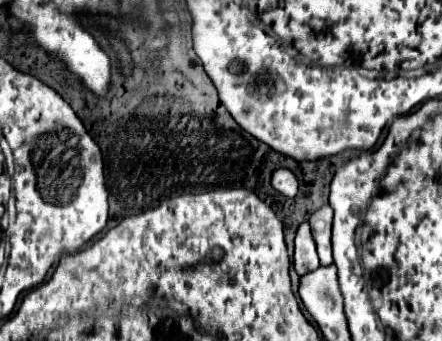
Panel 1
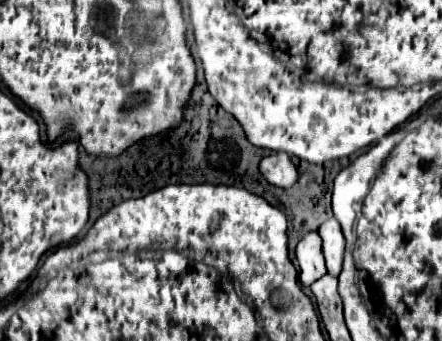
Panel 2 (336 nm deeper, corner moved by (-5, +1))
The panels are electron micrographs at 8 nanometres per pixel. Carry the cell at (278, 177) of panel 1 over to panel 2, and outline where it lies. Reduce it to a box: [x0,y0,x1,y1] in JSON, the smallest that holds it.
[261,154,299,188]

